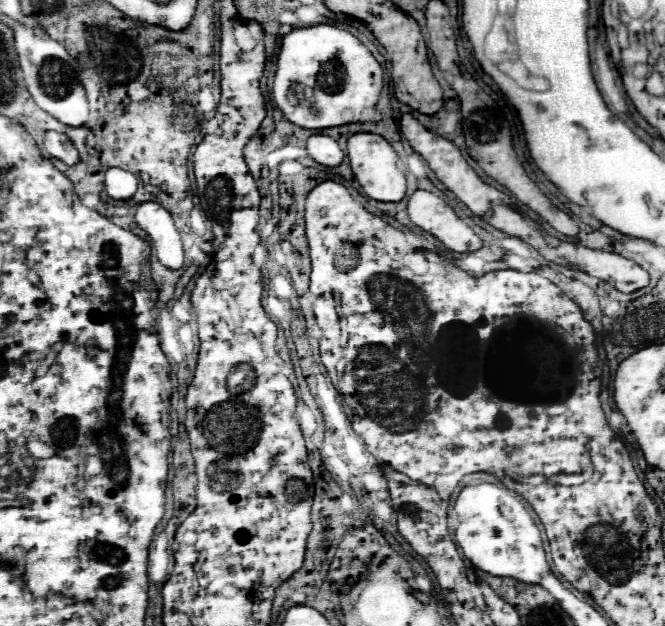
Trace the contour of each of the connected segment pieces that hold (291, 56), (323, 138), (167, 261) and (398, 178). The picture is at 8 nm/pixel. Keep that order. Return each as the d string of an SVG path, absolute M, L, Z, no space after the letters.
M332 24L294 28L284 36L272 98L284 116L310 130L358 122L364 108L372 108L382 92L384 72L372 52L348 30Z
M312 134L308 138L308 154L322 166L338 166L344 158L338 142L326 134Z
M142 202L136 210L136 224L150 236L152 244L156 246L158 260L166 268L182 268L184 252L182 240L174 226L170 212L160 206L158 202Z
M370 132L352 134L348 138L348 156L350 156L350 162L352 162L354 178L360 182L362 190L370 198L382 200L382 202L400 202L404 198L406 176L400 168L396 150L390 146L390 142L386 138L382 138L378 134L370 134Z

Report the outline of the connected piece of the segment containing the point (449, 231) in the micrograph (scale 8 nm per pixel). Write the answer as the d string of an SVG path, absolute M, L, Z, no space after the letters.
M416 190L408 198L408 214L416 226L442 240L442 244L454 252L474 252L482 248L478 234L434 192Z

